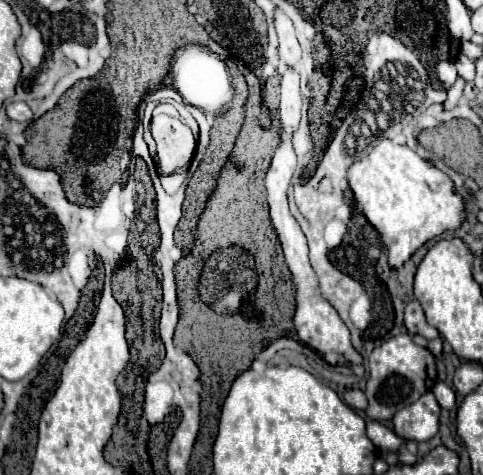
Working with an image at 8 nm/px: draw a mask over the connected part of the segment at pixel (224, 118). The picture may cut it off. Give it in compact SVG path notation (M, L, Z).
M233 68L231 74L233 74L233 86L235 86L235 100L231 102L231 108L225 112L225 114L219 114L215 118L215 124L211 128L211 142L205 150L205 156L197 168L197 172L193 174L193 178L189 180L189 186L187 186L187 196L185 196L185 202L183 202L183 218L179 220L179 226L175 230L175 244L183 250L183 254L189 254L193 244L195 244L195 228L197 228L197 222L199 222L199 216L209 200L209 196L213 194L215 190L215 184L217 184L217 178L221 174L221 168L223 164L227 162L233 146L235 146L235 140L239 136L239 130L241 130L241 124L243 124L243 118L245 118L245 100L247 100L247 84L245 84L245 78L243 74Z

